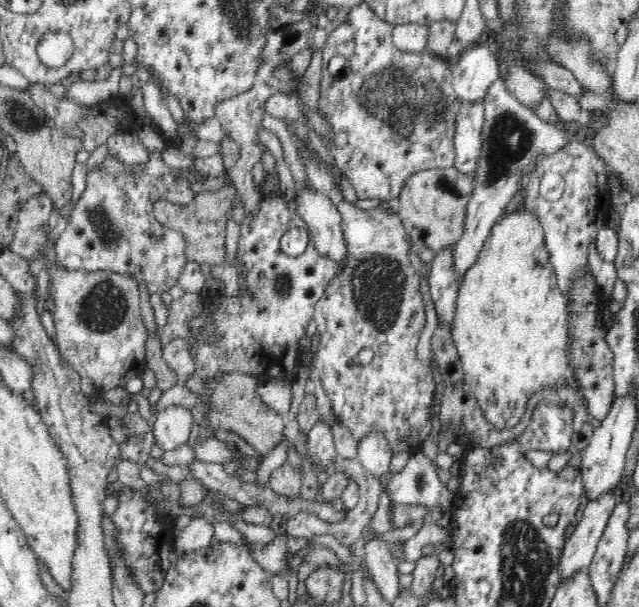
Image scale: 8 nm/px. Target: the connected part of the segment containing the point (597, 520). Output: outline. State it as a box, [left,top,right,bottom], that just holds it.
[560,488,622,580]

